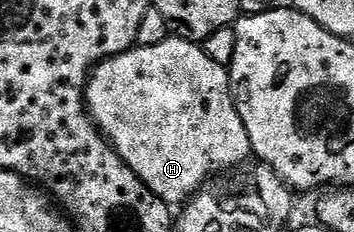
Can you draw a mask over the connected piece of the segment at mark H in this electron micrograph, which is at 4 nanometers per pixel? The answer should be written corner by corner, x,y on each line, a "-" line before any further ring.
167,38
164,42
147,48
135,46
128,52
121,52
119,56
111,56
110,59
102,61
90,73
86,81
88,115
97,124
98,131
110,141
110,145
114,147
114,151
118,153
119,158
146,183
148,190
155,192
165,204
171,206
181,205
189,200
194,193
199,192
203,184
207,183
211,178
247,163
252,156
248,130
244,130
244,122
236,110
234,96
230,92
230,73
227,65
225,63
217,64
202,48
205,47
199,46
193,40
181,38

